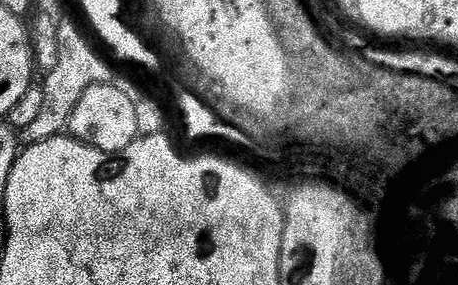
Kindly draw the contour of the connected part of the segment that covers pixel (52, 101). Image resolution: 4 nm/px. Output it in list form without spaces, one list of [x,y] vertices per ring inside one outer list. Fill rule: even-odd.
[[[58,24],[58,45],[59,61],[55,69],[44,74],[45,82],[40,86],[43,91],[43,107],[39,111],[39,116],[33,122],[31,127],[20,130],[19,141],[22,146],[43,143],[52,137],[60,137],[69,128],[69,120],[75,111],[75,106],[79,104],[79,99],[83,99],[83,91],[87,91],[92,85],[108,85],[114,80],[113,73],[109,70],[109,65],[93,50],[94,42],[84,37],[73,25]]]

